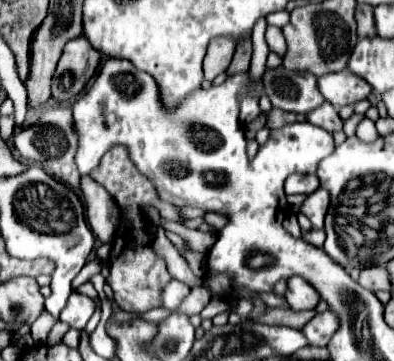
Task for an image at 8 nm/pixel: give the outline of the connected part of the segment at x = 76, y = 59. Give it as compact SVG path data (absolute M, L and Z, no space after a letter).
M85 35L71 39L59 59L53 75L53 97L59 101L71 101L79 95L89 79L101 65L101 51L87 43Z

